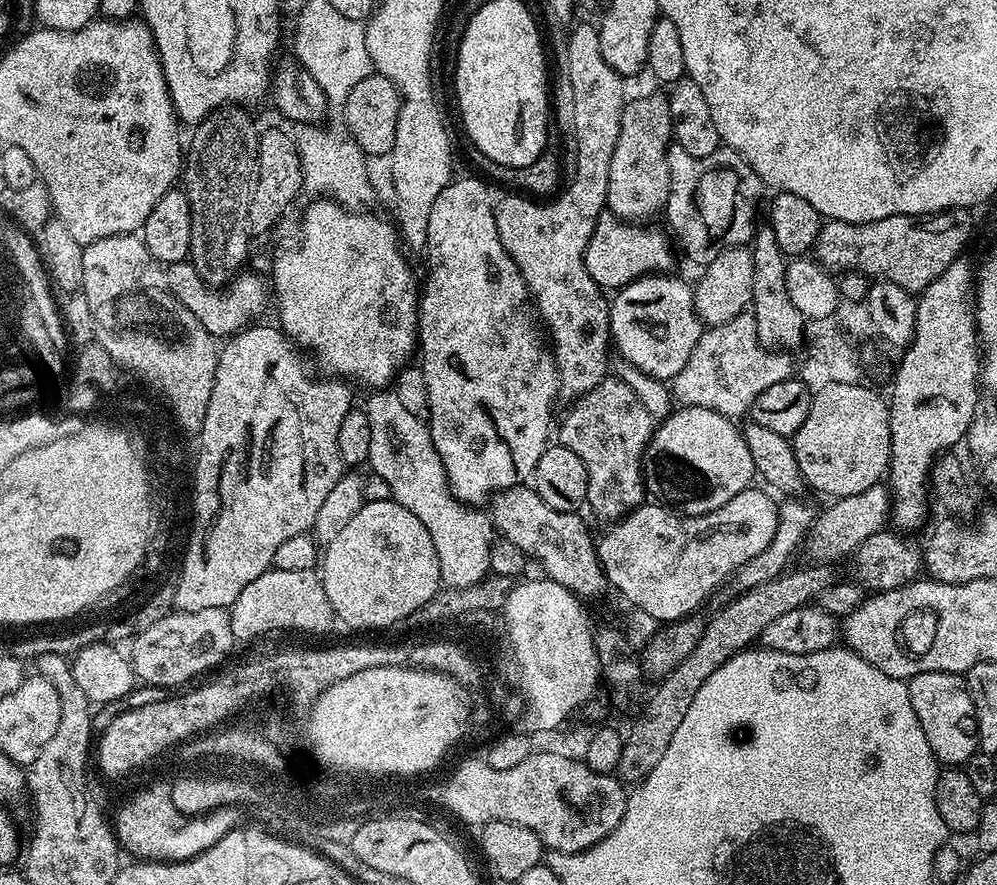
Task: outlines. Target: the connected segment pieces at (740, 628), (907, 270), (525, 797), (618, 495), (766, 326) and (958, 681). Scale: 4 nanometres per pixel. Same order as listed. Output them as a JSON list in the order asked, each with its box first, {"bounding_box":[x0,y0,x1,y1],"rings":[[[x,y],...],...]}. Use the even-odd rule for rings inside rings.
[{"bounding_box":[615,562,834,786],"rings":[[[812,562],[809,568],[796,568],[785,571],[783,576],[774,578],[770,582],[762,582],[753,588],[745,588],[729,602],[725,608],[720,608],[712,616],[709,624],[703,625],[700,640],[686,654],[686,658],[676,665],[673,672],[659,681],[660,684],[648,696],[644,709],[636,716],[632,729],[624,736],[622,758],[618,758],[615,775],[625,785],[635,786],[658,766],[662,754],[666,754],[666,746],[670,746],[670,738],[678,730],[682,718],[686,718],[686,710],[690,710],[690,702],[694,702],[694,694],[702,690],[702,682],[714,674],[714,670],[729,660],[736,652],[749,647],[774,618],[786,614],[786,610],[798,610],[798,606],[813,603],[822,592],[834,583],[834,577],[827,563]]]},{"bounding_box":[814,208,972,294],"rings":[[[948,208],[925,216],[891,216],[865,224],[829,220],[820,225],[814,256],[833,274],[863,272],[873,281],[888,280],[919,294],[944,273],[950,262],[961,259],[960,251],[972,236],[972,215],[966,208]]]},{"bounding_box":[448,752,629,852],"rings":[[[531,752],[526,762],[518,762],[518,766],[500,770],[500,774],[489,764],[464,764],[464,771],[456,773],[456,781],[452,781],[448,796],[452,806],[451,815],[464,824],[476,826],[480,820],[494,822],[500,816],[501,822],[514,822],[518,826],[526,826],[526,830],[534,830],[545,849],[554,852],[581,852],[602,842],[602,838],[606,838],[615,830],[618,822],[622,822],[629,793],[615,775],[592,772],[583,759]]]},{"bounding_box":[559,378,654,522],"rings":[[[606,378],[589,392],[571,401],[564,421],[559,421],[559,443],[566,445],[586,466],[588,475],[587,507],[603,522],[615,522],[645,503],[644,448],[652,436],[654,421],[646,414],[638,394],[626,382]]]},{"bounding_box":[750,222,805,350],"rings":[[[767,222],[761,223],[752,233],[750,251],[754,262],[754,286],[752,287],[752,303],[750,311],[756,323],[756,336],[761,344],[775,346],[780,350],[793,350],[805,343],[804,315],[790,302],[790,294],[786,294],[786,278],[784,274],[785,257],[778,246],[778,238],[774,238],[774,230]]]},{"bounding_box":[907,672,978,766],"rings":[[[927,672],[907,681],[910,706],[918,714],[922,734],[930,742],[937,761],[944,766],[964,766],[978,752],[976,739],[976,715],[974,702],[970,702],[970,690],[963,675],[954,672]]]}]

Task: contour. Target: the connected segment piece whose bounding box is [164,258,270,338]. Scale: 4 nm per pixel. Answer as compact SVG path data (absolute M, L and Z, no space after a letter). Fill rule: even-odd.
M183 259L169 263L164 269L168 291L174 294L174 298L178 298L178 302L182 302L182 306L186 306L186 310L190 310L190 314L200 317L202 326L214 338L235 336L253 322L259 321L263 317L260 315L270 308L270 288L265 277L263 280L262 277L248 272L249 270L244 270L233 276L227 287L221 290L205 284L196 267Z

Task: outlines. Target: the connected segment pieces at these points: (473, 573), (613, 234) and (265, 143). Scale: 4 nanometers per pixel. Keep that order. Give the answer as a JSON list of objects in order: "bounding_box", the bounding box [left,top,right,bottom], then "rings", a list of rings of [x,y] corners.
[{"bounding_box":[366,390,494,588],"rings":[[[376,390],[366,403],[366,411],[370,418],[370,454],[367,467],[376,471],[376,476],[382,483],[388,484],[391,499],[397,500],[426,530],[430,530],[430,539],[434,541],[434,550],[438,554],[438,566],[440,567],[440,579],[449,588],[465,588],[480,583],[489,575],[491,560],[491,546],[494,541],[494,529],[489,513],[477,510],[475,507],[463,504],[452,495],[448,489],[446,470],[438,458],[438,452],[434,450],[434,444],[430,438],[430,430],[427,423],[421,417],[410,414],[405,410],[402,401],[392,390]]]},{"bounding_box":[584,211,674,290],"rings":[[[604,211],[594,226],[594,234],[590,234],[590,242],[584,251],[584,262],[586,270],[590,274],[590,278],[594,278],[594,282],[602,290],[619,290],[632,284],[642,276],[650,276],[653,274],[664,274],[669,271],[668,268],[672,264],[672,248],[674,252],[674,244],[668,241],[669,233],[667,231],[659,232],[656,228],[648,228],[652,226],[641,226],[636,222],[627,220],[619,220],[613,216],[611,212]]]},{"bounding_box":[248,128,304,237],"rings":[[[268,128],[261,131],[260,144],[255,149],[258,164],[258,186],[254,186],[254,198],[248,211],[248,231],[253,237],[268,232],[284,216],[284,211],[292,204],[296,195],[301,195],[304,175],[302,162],[296,149],[296,141],[280,128]]]}]

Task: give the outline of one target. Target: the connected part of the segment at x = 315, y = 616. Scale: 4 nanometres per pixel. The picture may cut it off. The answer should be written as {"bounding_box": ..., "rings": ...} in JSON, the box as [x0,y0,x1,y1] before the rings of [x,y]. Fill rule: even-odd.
{"bounding_box":[230,567,334,641],"rings":[[[271,567],[263,572],[232,604],[230,626],[237,641],[252,640],[267,632],[285,628],[288,632],[312,634],[317,629],[325,629],[334,624],[334,613],[321,573],[316,570],[278,570]]]}

